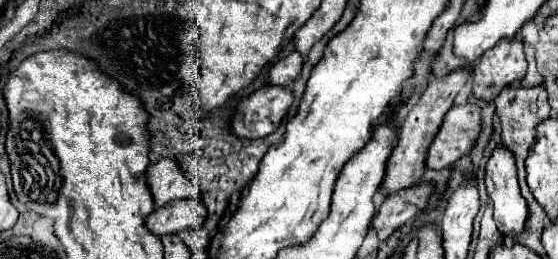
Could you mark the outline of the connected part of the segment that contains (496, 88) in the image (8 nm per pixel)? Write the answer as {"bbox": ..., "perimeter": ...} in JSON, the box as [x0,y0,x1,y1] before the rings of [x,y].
{"bbox":[472,41,526,101],"perimeter":[[[500,41],[496,49],[490,49],[480,57],[478,67],[472,77],[472,93],[476,99],[494,101],[504,87],[514,81],[522,81],[526,75],[526,57],[522,51],[522,41]]]}

